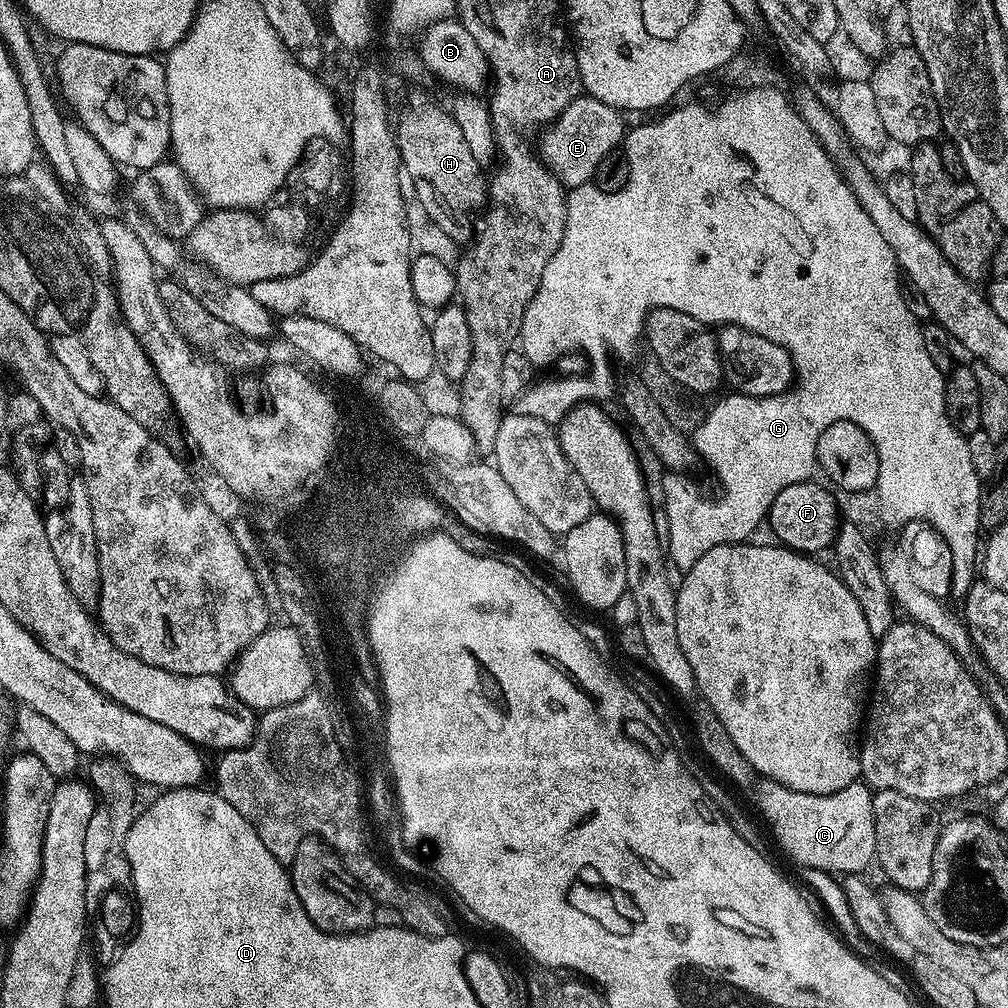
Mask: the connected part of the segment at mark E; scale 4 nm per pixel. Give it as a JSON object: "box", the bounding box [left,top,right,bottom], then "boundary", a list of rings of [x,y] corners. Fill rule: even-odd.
{"box":[538,94,626,189],"boundary":[[[587,94],[575,96],[570,106],[566,106],[560,117],[553,120],[539,137],[538,155],[565,189],[582,186],[595,177],[598,162],[602,162],[606,154],[621,147],[626,135],[626,123],[624,124],[623,119],[625,120],[625,117],[620,109],[606,106],[606,102],[598,102],[598,98]]]}

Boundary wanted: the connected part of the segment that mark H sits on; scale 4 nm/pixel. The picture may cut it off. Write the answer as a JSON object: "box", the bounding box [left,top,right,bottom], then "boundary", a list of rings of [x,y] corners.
{"box":[394,92,488,242],"boundary":[[[412,92],[408,96],[408,105],[405,106],[400,121],[395,121],[394,131],[396,145],[400,151],[400,163],[410,171],[411,177],[414,178],[418,199],[422,202],[430,221],[457,242],[471,241],[474,235],[472,215],[476,211],[477,215],[485,207],[488,198],[488,180],[485,169],[474,158],[470,146],[466,143],[462,130],[458,130],[458,122],[454,122],[451,111],[447,107],[439,108],[424,92]]]}

